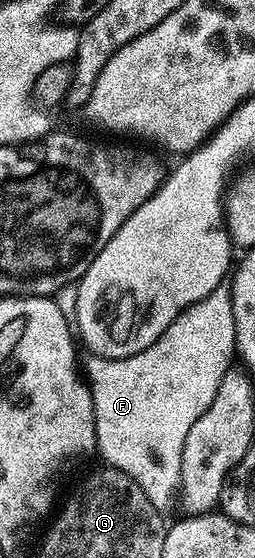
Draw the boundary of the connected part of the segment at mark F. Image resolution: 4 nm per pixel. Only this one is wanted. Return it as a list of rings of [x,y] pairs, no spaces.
[[[224,281],[204,299],[180,312],[166,333],[142,353],[125,359],[85,354],[82,371],[92,394],[99,458],[126,473],[146,494],[155,496],[156,435],[183,437],[190,433],[190,425],[218,397],[218,385],[233,366],[235,355],[232,293]]]

